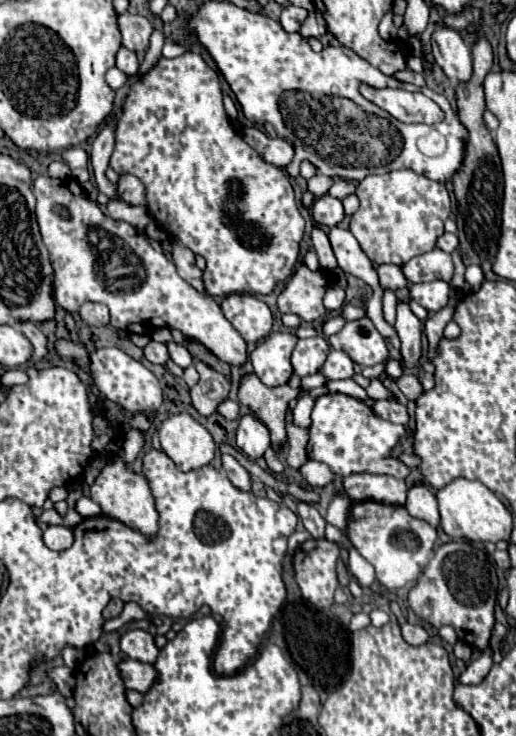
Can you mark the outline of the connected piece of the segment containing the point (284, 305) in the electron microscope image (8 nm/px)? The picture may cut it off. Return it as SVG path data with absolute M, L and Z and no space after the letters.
M298 263L294 275L278 293L280 313L294 313L304 323L314 323L326 315L322 305L326 289L332 285L328 271L310 271L306 263Z

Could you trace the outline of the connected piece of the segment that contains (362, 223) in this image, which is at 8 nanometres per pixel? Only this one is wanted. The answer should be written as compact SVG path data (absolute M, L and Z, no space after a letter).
M414 171L370 175L358 183L356 195L360 199L360 209L350 217L350 231L366 257L376 265L392 263L402 267L410 257L432 251L450 215L450 195L446 187Z

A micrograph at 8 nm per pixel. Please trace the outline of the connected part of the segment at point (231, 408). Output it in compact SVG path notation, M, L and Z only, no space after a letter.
M226 399L226 401L222 401L220 405L218 405L218 409L216 409L224 419L228 419L228 421L232 421L232 419L238 419L240 415L240 407L238 407L238 403L236 401L232 401L232 399Z

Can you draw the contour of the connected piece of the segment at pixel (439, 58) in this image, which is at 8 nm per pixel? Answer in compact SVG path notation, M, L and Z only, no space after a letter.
M444 27L436 29L432 35L434 61L446 73L446 77L456 83L466 83L472 77L472 55L470 47L462 41L458 31Z

